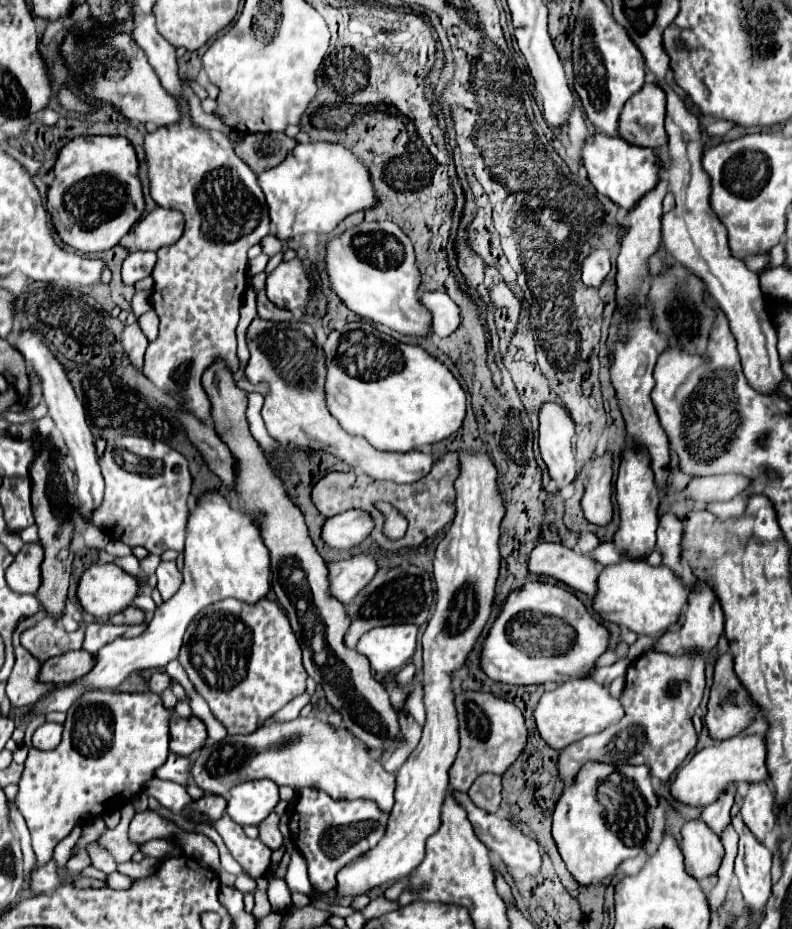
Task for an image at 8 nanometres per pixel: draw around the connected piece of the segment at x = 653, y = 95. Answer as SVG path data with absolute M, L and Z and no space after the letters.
M650 83L632 95L620 113L620 137L630 145L658 149L666 145L666 95Z

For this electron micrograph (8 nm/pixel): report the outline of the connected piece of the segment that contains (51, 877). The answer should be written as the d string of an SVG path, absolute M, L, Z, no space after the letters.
M48 861L44 867L36 867L30 879L30 889L34 893L50 893L60 885L58 873L56 873L56 861Z

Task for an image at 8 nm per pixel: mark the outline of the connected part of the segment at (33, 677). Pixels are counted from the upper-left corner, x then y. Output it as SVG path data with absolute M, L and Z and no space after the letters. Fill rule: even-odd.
M14 637L14 669L10 673L10 683L6 685L6 695L14 707L32 707L44 693L48 693L48 685L38 681L42 661L36 661L32 653L28 653L20 641Z

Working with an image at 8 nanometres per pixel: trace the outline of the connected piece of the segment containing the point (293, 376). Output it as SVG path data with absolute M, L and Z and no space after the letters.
M254 317L246 331L250 361L244 369L252 385L266 383L268 393L264 397L262 419L272 437L276 437L288 451L300 447L304 451L324 449L352 467L362 469L372 479L384 479L394 483L416 483L428 475L434 465L432 455L422 451L412 453L388 453L372 447L364 437L346 433L340 423L326 409L324 399L324 351L314 345L314 331L304 321L274 323Z

